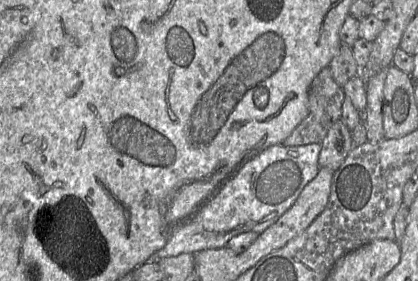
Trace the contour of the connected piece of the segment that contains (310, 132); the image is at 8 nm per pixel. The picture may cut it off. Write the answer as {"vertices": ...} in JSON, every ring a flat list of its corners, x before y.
{"vertices":[[329,67,313,79,308,91,308,115,282,144,287,147,320,143,332,125,341,120,345,93,333,79]]}

